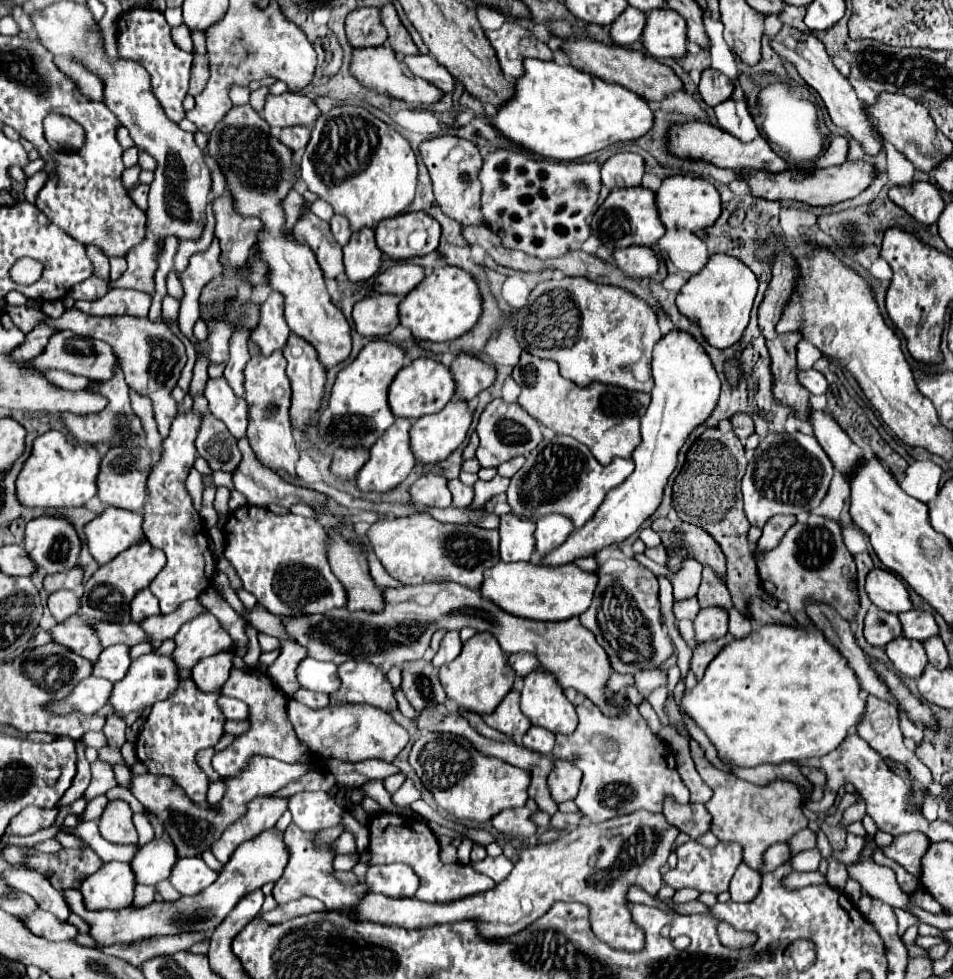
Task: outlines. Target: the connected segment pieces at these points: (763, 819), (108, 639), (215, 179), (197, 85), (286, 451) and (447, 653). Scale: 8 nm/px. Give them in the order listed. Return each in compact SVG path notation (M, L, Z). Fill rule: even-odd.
M694 740L690 742L690 750L702 780L714 790L714 796L706 802L706 810L712 814L712 826L710 826L712 834L718 836L722 842L738 842L744 848L744 862L750 868L762 870L764 852L772 844L788 842L796 832L808 826L808 819L802 816L802 808L800 808L800 792L794 784L776 780L762 788L746 780L740 780L734 774L714 768L704 758L704 752Z
M102 622L102 624L94 624L98 630L98 638L102 642L102 648L114 646L114 644L126 644L126 646L136 646L140 642L152 642L152 638L142 630L140 624L136 622L128 622L128 624L120 624L120 622Z
M210 162L210 164L214 164L214 168L212 170L212 194L218 198L218 196L222 196L224 194L224 190L226 190L226 179L224 174L218 166L216 162Z
M196 54L194 56L194 66L192 66L192 78L190 78L190 90L188 94L196 96L204 90L206 82L210 78L210 68L208 68L208 54Z
M248 342L250 360L244 368L244 400L248 402L248 440L258 462L270 470L284 470L296 478L298 448L290 422L290 382L286 378L286 358L282 352L264 356L254 342Z
M446 632L446 636L442 638L440 642L440 650L436 652L432 664L438 668L450 660L454 660L458 654L460 654L460 648L462 648L462 642L460 642L460 632Z

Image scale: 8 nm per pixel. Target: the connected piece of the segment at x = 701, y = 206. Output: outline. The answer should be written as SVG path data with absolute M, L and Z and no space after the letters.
M676 174L662 180L660 190L656 192L656 208L658 208L660 222L666 226L666 230L686 228L686 230L696 232L716 222L716 218L720 216L720 196L710 182L702 178Z

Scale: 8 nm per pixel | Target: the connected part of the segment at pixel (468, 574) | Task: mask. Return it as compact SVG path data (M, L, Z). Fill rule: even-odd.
M412 514L394 520L380 518L366 532L366 540L386 572L406 586L452 580L476 590L482 584L484 570L500 562L498 530L486 530L472 524L446 524L430 514Z

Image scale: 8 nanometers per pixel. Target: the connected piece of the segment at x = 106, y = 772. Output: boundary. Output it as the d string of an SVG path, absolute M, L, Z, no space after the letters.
M94 762L91 764L91 782L88 786L88 790L84 792L84 798L86 800L92 800L96 796L102 796L106 794L110 788L116 786L116 780L114 780L114 774L112 774L112 768L106 766L104 762Z

